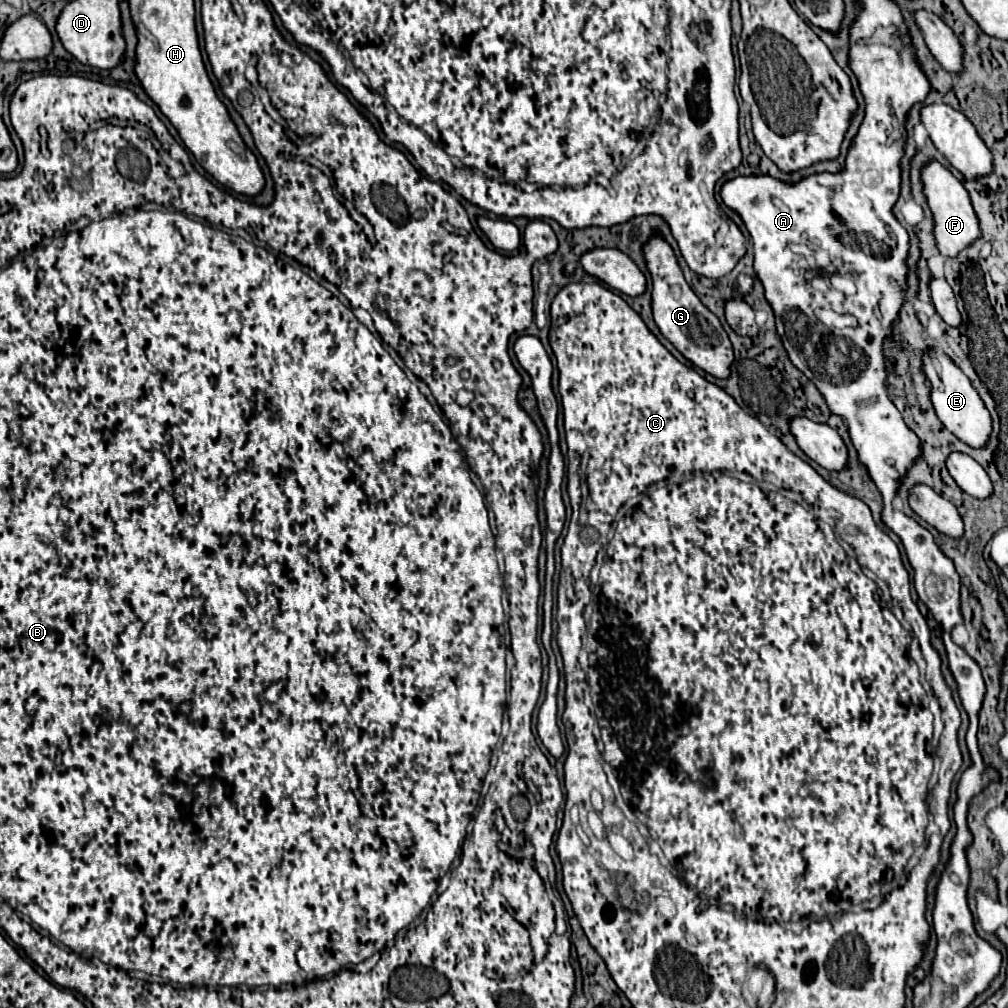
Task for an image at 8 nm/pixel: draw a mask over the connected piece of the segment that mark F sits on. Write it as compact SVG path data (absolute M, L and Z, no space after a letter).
M930 161L928 167L922 171L924 193L928 197L928 205L934 213L934 237L938 249L944 257L956 257L960 251L970 247L980 237L980 219L972 207L970 195L964 185L938 161Z

